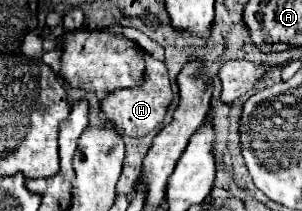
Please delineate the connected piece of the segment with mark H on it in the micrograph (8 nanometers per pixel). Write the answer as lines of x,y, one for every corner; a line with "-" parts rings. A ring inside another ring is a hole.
140,47
145,58
145,79
142,86
138,88
128,88
128,90
114,90
110,92
102,102
100,102
100,116
104,116
110,124
114,122
114,126
132,138
142,138
148,132
152,132
156,126
160,126
164,122
166,110
174,98
172,88
170,88
170,80
168,80
168,70
162,62
154,60
150,54

